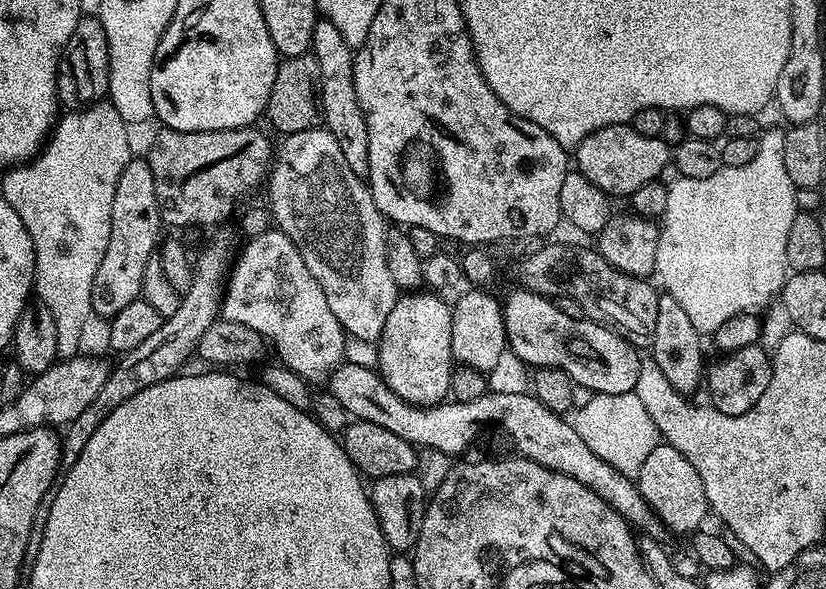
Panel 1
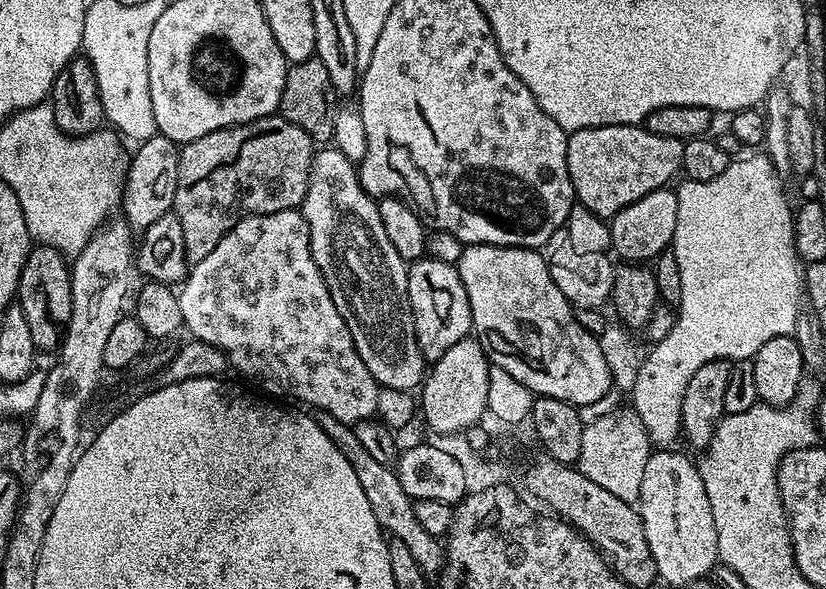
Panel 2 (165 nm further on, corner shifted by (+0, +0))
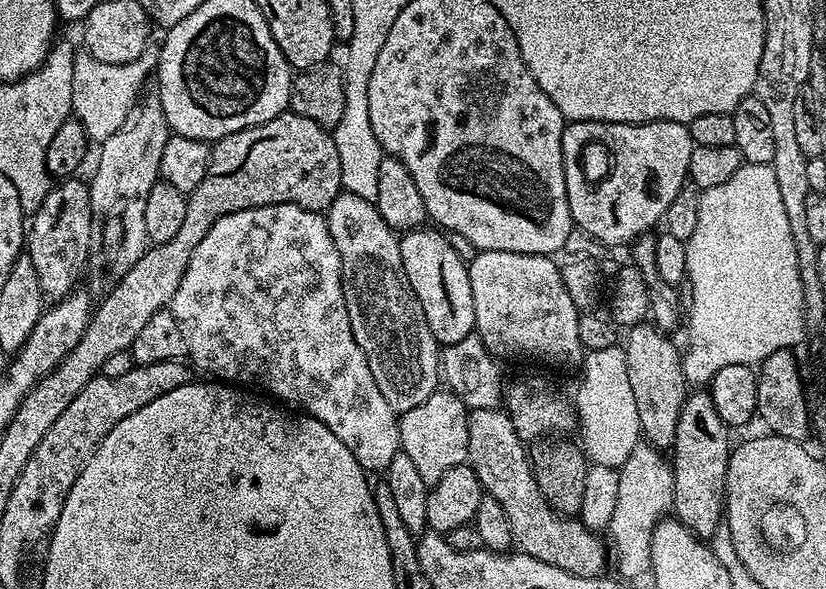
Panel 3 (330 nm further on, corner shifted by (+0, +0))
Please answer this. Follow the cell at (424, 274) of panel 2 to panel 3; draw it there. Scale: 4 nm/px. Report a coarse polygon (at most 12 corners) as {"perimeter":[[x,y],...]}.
{"perimeter":[[432,226],[400,236],[437,345],[474,332],[468,265]]}

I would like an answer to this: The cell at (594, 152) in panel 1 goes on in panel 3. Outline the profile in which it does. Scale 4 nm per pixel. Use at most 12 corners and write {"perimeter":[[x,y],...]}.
{"perimeter":[[569,123],[573,225],[628,246],[671,210],[687,123]]}

